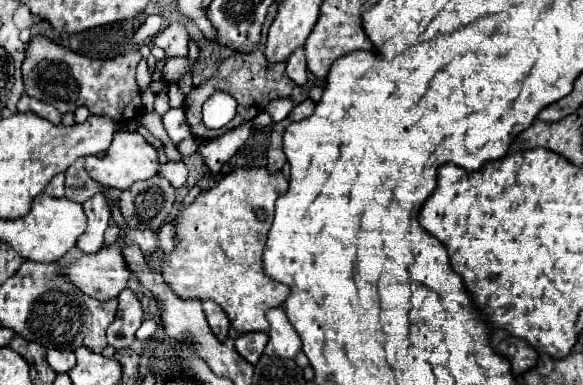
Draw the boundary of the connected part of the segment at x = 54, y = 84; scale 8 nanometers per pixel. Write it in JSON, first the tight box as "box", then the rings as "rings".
{"box":[22,35,142,123],"rings":[[[36,35],[28,43],[26,59],[22,63],[22,75],[26,93],[54,105],[60,113],[76,111],[76,107],[86,105],[92,115],[108,115],[110,119],[120,123],[142,113],[140,89],[134,79],[134,71],[140,59],[140,51],[132,51],[126,55],[116,55],[112,59],[94,61],[50,41],[46,35]]]}

